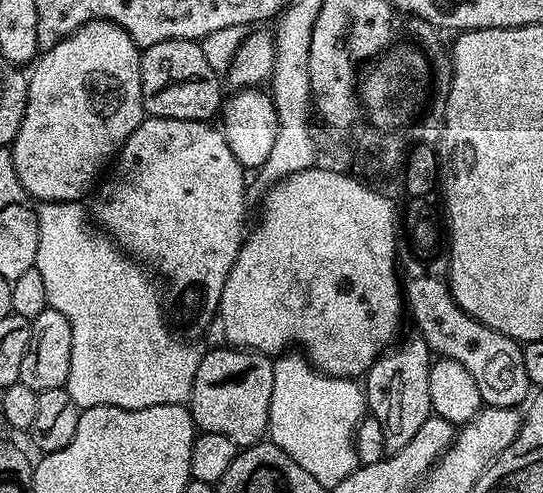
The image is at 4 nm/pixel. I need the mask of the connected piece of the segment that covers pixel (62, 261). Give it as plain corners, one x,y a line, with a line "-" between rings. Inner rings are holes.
79,201
58,202
55,204
40,204
35,207
36,219
38,220
38,256
34,267
38,272
42,272
42,280
46,283
46,296
51,309
62,312
66,320
70,320
70,376
66,389
78,404
81,410
89,410
95,406
117,406
123,410
137,410
138,408
154,408
158,404
184,404
191,399
194,388
194,376
198,372
199,360
196,354
201,347
196,344
187,346
184,342
179,342
174,335
168,331
168,326
164,323
164,310
160,307
162,294
156,291
156,286
148,282
149,271
137,259
127,255
103,230
97,228
90,221
89,215
80,207

